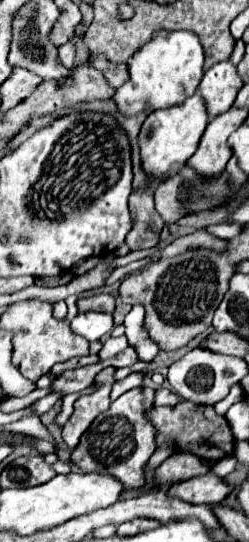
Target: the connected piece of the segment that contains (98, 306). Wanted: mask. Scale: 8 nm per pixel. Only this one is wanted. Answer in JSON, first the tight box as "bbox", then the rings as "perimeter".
{"bbox":[77,294,115,312],"perimeter":[[[97,294],[91,298],[77,300],[77,308],[79,312],[113,312],[115,300],[111,294]]]}

